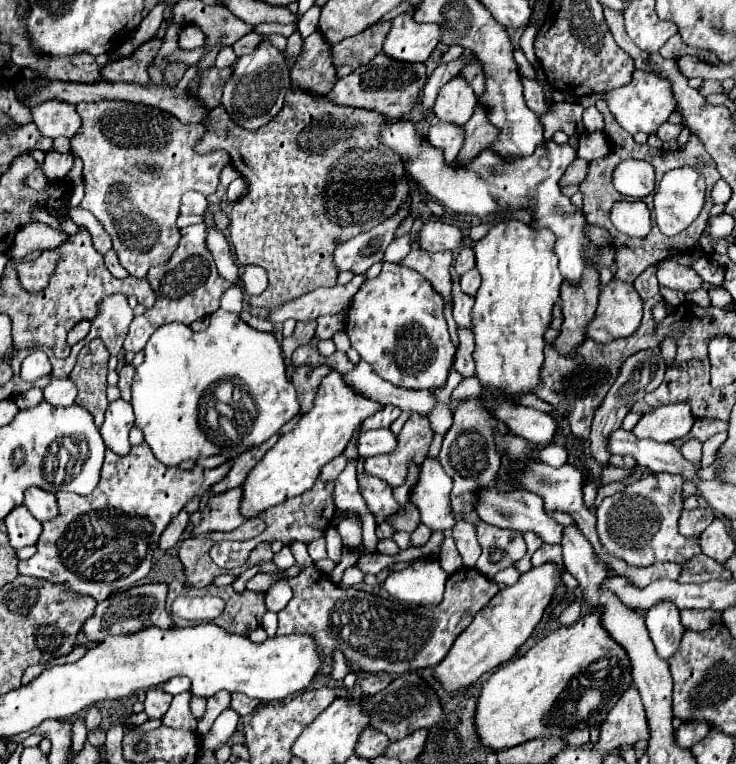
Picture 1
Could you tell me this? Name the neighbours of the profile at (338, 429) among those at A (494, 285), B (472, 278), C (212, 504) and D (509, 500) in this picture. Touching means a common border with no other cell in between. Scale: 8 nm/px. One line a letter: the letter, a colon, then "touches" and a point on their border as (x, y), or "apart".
A: apart
B: apart
C: touches (240, 504)
D: apart

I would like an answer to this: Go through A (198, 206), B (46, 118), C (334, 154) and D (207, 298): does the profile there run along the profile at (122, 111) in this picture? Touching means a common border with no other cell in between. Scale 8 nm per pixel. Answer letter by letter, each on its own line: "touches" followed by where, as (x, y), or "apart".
A: touches (187, 191)
B: touches (80, 119)
C: touches (213, 149)
D: touches (168, 258)

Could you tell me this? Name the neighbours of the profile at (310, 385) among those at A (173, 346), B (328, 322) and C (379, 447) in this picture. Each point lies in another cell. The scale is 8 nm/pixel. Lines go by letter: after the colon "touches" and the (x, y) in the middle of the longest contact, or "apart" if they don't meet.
A: touches (295, 392)
B: apart
C: apart

